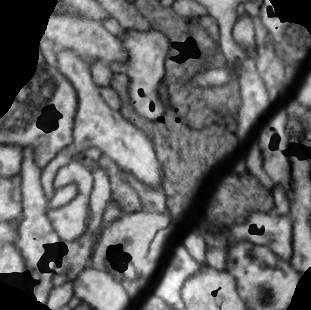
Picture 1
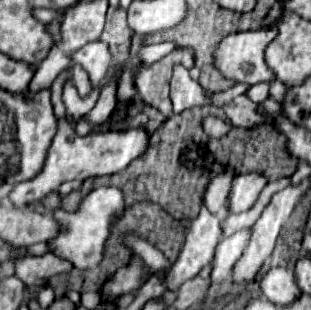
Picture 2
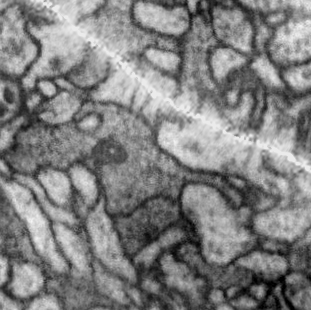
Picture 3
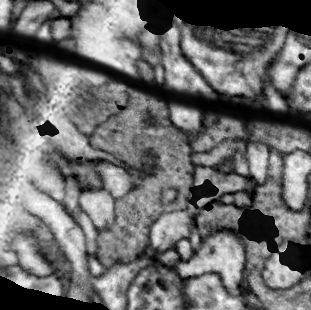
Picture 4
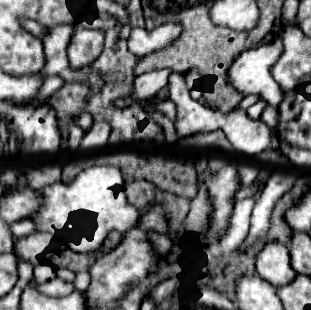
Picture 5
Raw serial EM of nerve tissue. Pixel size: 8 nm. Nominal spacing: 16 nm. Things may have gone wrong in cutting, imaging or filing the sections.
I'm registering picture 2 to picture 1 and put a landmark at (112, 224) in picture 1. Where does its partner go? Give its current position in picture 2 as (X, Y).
(131, 78)

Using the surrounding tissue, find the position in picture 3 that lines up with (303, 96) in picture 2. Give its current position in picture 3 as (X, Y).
(1, 92)

